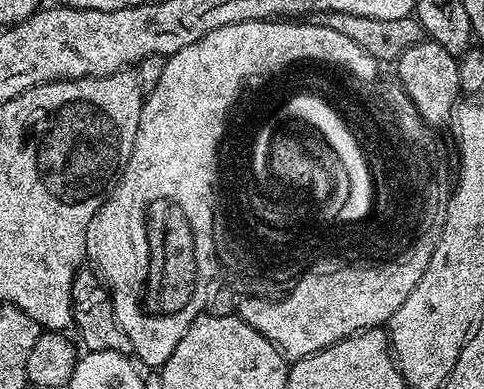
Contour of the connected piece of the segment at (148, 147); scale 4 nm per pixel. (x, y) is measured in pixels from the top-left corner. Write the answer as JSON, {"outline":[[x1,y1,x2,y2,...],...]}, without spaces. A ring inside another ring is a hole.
{"outline":[[253,19,243,23,224,25,220,29,212,29,212,33,200,37,200,41,169,56,160,81,145,96,140,113,140,125,136,129,136,141,132,145,132,157,128,157,126,167,118,176,114,186,110,188,104,205,100,205,96,217,92,217,86,234,86,254,89,262,93,264,106,286,110,288,114,297,116,321,120,321,120,329,128,333,133,358,143,368,146,366,161,369,168,361,168,357,172,357,172,349,180,345,180,337,184,337,184,333,188,333,194,320,206,311,204,297,206,297,206,290,210,287,210,271,214,271,214,263,210,263,210,171,214,171,214,143,218,143,218,131,222,131,222,111,226,111,226,103,230,103,230,95,234,95,234,91,238,88,238,79,242,79,242,75,251,75,254,71,266,71,266,67,275,67,276,64,282,63,282,59,294,59,301,55,322,55,322,59,338,59,338,63,346,63,346,67,354,67,358,75,374,75,375,69,380,67,380,63,370,53,366,53,351,38,344,37,343,34,336,33,333,29,321,27,311,21]]}

